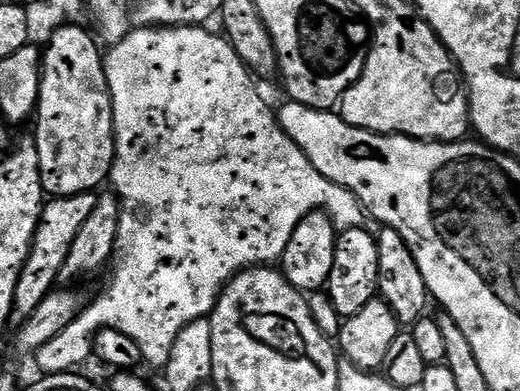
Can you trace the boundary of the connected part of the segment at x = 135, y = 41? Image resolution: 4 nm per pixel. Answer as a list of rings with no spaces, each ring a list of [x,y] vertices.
[[[203,25],[149,26],[132,30],[118,44],[107,47],[104,54],[104,71],[108,91],[112,97],[112,119],[116,133],[116,159],[112,165],[110,186],[120,201],[120,227],[114,253],[116,271],[113,272],[108,287],[89,306],[87,303],[81,309],[80,315],[66,328],[62,328],[62,332],[58,332],[54,340],[48,341],[44,346],[44,350],[49,350],[51,346],[64,346],[68,368],[80,368],[88,357],[90,359],[93,357],[94,339],[103,329],[117,330],[130,336],[130,340],[134,340],[142,348],[142,356],[147,365],[164,368],[171,360],[171,346],[178,339],[178,334],[191,322],[198,321],[199,318],[207,319],[211,315],[225,286],[241,270],[279,263],[286,252],[286,244],[290,244],[290,236],[294,236],[294,228],[298,228],[300,221],[310,212],[322,210],[329,214],[337,231],[369,225],[369,215],[359,200],[344,186],[326,180],[326,176],[322,176],[322,172],[318,172],[318,168],[310,164],[302,148],[298,148],[298,144],[294,144],[294,140],[286,136],[286,132],[280,127],[277,111],[271,110],[267,100],[260,95],[260,90],[256,87],[257,79],[248,69],[248,65],[241,60],[238,52],[234,52],[227,37],[217,34],[211,34]]]

